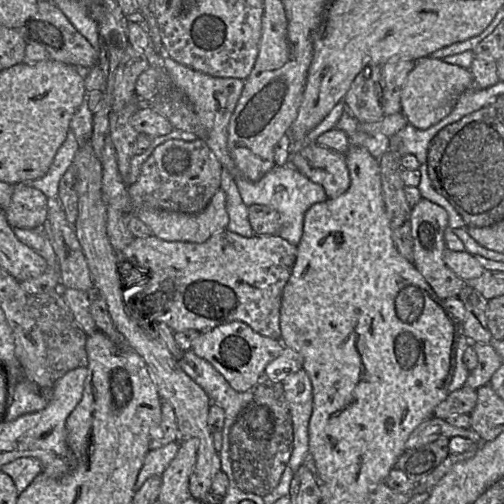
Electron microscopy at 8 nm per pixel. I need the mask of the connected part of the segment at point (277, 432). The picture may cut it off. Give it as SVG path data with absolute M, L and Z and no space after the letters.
M263 377L253 392L253 400L239 412L231 427L229 458L238 488L264 497L278 486L288 467L294 435L282 381Z

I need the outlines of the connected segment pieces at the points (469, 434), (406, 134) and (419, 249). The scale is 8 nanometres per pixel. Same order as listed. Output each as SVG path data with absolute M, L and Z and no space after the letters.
M431 417L422 422L411 433L405 444L405 450L424 446L441 437L452 438L456 436L470 439L474 443L482 444L482 442L480 442L480 436L470 427L458 428L450 425L445 419Z
M440 121L427 129L416 129L412 125L406 125L395 135L389 137L389 151L401 156L414 155L421 165L427 165L429 145L435 135L448 123Z
M421 198L412 207L410 215L411 233L413 238L413 265L422 274L433 291L441 299L457 297L465 286L465 281L460 279L445 264L443 255L446 249L444 231L448 227L448 214L441 206Z

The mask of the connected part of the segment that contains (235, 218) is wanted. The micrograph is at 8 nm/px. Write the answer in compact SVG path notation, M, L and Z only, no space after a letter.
M225 168L221 173L220 187L226 194L226 210L229 215L226 229L244 237L256 236L248 219L248 206L243 202L234 179Z

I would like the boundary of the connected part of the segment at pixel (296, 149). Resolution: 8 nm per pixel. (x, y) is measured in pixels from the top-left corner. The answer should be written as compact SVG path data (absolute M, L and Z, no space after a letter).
M317 144L293 146L288 165L321 185L329 198L337 198L350 187L345 154Z

